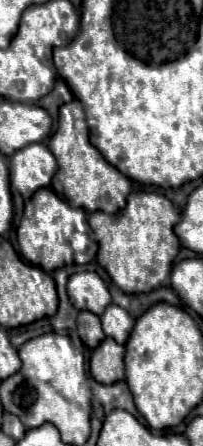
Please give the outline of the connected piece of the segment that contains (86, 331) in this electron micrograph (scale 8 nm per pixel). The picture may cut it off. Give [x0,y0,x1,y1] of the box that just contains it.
[77,311,105,351]

